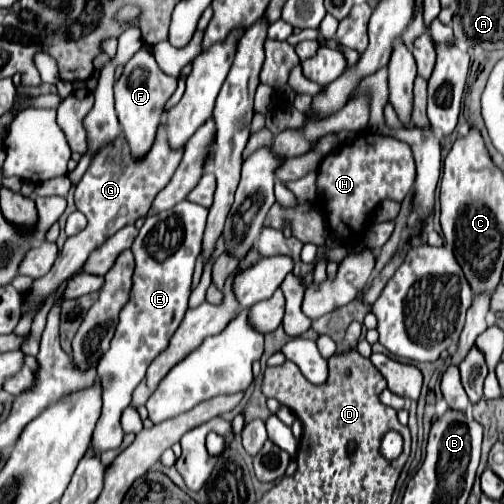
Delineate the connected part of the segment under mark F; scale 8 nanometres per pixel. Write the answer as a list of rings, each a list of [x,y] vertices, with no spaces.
[[[141,48],[127,61],[125,71],[115,80],[113,89],[117,117],[119,117],[119,123],[125,131],[125,139],[127,139],[129,149],[135,155],[135,159],[141,159],[151,149],[157,129],[161,125],[161,117],[165,113],[165,103],[173,95],[175,87],[177,87],[177,79],[165,75],[157,67],[153,54],[145,48]]]

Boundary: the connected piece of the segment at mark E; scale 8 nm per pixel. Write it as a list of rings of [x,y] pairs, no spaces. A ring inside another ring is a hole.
[[[185,199],[169,211],[147,217],[131,247],[135,255],[131,299],[119,315],[119,325],[109,351],[97,365],[97,373],[103,383],[103,413],[93,433],[93,457],[99,457],[109,449],[119,449],[125,435],[121,429],[121,413],[125,407],[129,407],[131,393],[145,377],[149,363],[169,345],[171,335],[183,321],[191,293],[195,261],[201,253],[205,221],[207,209]]]

